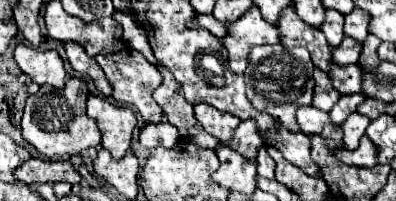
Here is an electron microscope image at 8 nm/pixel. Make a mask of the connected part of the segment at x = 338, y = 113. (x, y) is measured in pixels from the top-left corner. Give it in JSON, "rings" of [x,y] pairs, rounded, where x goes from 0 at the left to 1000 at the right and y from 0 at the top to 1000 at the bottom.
{"rings":[[[894,463],[864,473],[859,502],[848,512],[848,532],[838,532],[838,552],[833,552],[838,602],[843,602],[848,622],[864,622],[869,592],[874,592],[884,562],[894,562],[899,532],[904,532],[914,502],[919,502],[919,473],[909,473],[909,463],[899,463],[899,473],[894,473]]]}

